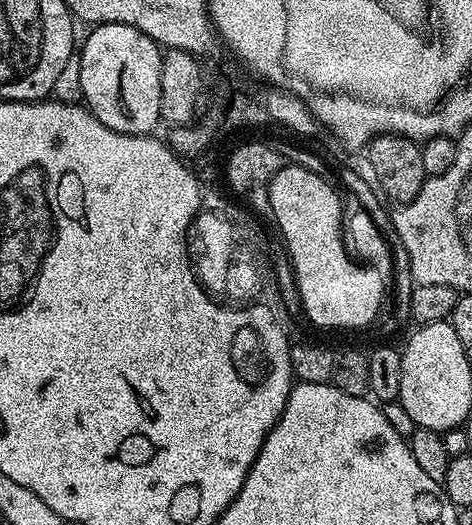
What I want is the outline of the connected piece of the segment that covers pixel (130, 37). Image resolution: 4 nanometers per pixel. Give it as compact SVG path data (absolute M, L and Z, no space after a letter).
M107 23L94 25L88 30L85 42L79 45L81 62L80 79L83 87L83 104L92 113L93 118L103 127L111 127L111 131L119 131L127 135L140 133L152 134L161 120L161 58L162 46L152 41L143 31L135 27L127 27L123 23Z

